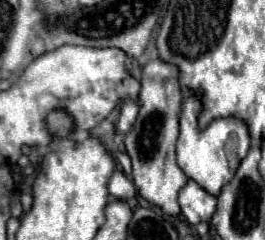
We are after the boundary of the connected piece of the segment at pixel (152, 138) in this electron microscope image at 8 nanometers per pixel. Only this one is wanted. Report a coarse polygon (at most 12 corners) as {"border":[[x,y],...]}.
{"border":[[176,67],[142,71],[124,137],[140,197],[170,217],[188,177],[176,163]]}

